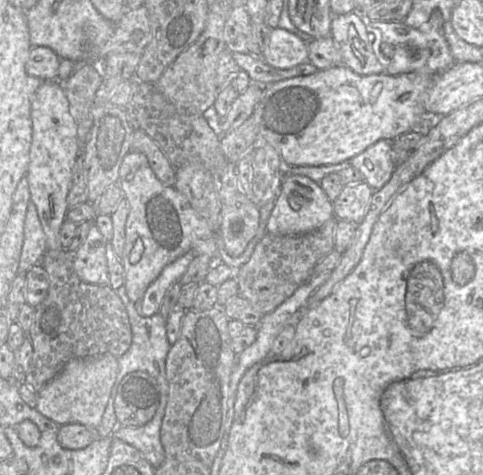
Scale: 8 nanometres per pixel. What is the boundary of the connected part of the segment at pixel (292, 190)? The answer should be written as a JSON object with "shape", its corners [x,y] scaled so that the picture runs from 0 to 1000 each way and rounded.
{"shape":[[[594,360],[582,362],[582,400],[553,465],[553,493],[615,497],[640,491],[689,459],[687,425],[658,385]]]}

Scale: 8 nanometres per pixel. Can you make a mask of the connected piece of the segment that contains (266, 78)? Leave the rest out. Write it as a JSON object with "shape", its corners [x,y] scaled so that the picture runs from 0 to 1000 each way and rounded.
{"shape":[[[484,109],[480,118],[497,145],[513,156],[522,173],[545,181],[596,164],[642,158],[658,147],[640,133],[615,137],[600,145],[576,145],[511,112]]]}

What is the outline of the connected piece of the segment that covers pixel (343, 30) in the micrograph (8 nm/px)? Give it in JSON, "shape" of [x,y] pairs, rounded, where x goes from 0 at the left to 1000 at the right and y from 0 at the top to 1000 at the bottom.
{"shape":[[[743,23],[689,32],[685,72],[708,120],[708,137],[737,156],[762,160],[795,156],[760,65],[760,44]]]}

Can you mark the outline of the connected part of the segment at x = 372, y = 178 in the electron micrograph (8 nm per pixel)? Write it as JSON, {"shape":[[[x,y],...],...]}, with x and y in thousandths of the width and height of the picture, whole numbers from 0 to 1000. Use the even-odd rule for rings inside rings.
{"shape":[[[787,295],[725,337],[772,404],[793,396],[810,377],[818,345],[810,333],[810,299]]]}

